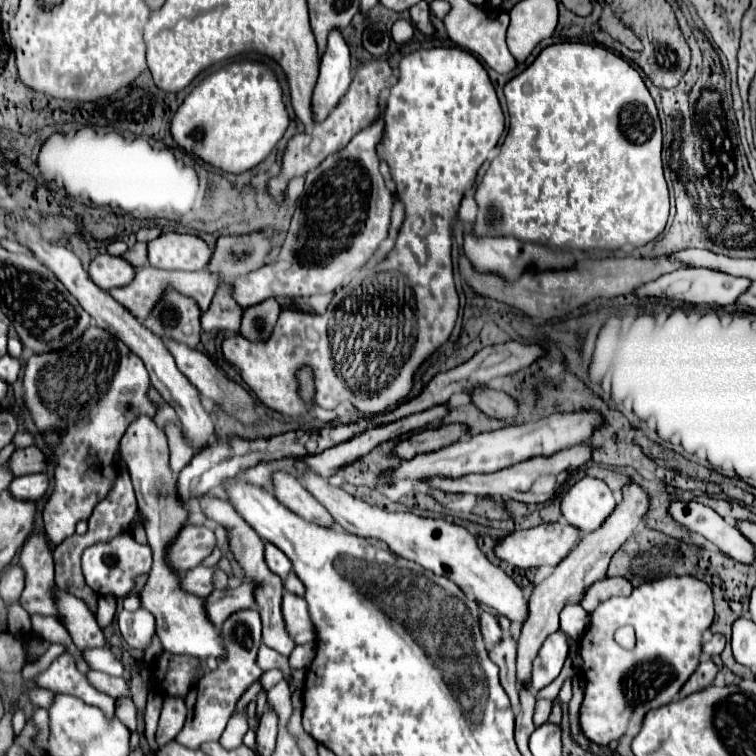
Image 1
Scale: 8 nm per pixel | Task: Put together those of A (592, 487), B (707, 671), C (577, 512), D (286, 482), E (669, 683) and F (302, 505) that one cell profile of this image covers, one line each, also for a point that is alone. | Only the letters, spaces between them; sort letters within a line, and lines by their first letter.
A C
B
D F
E

